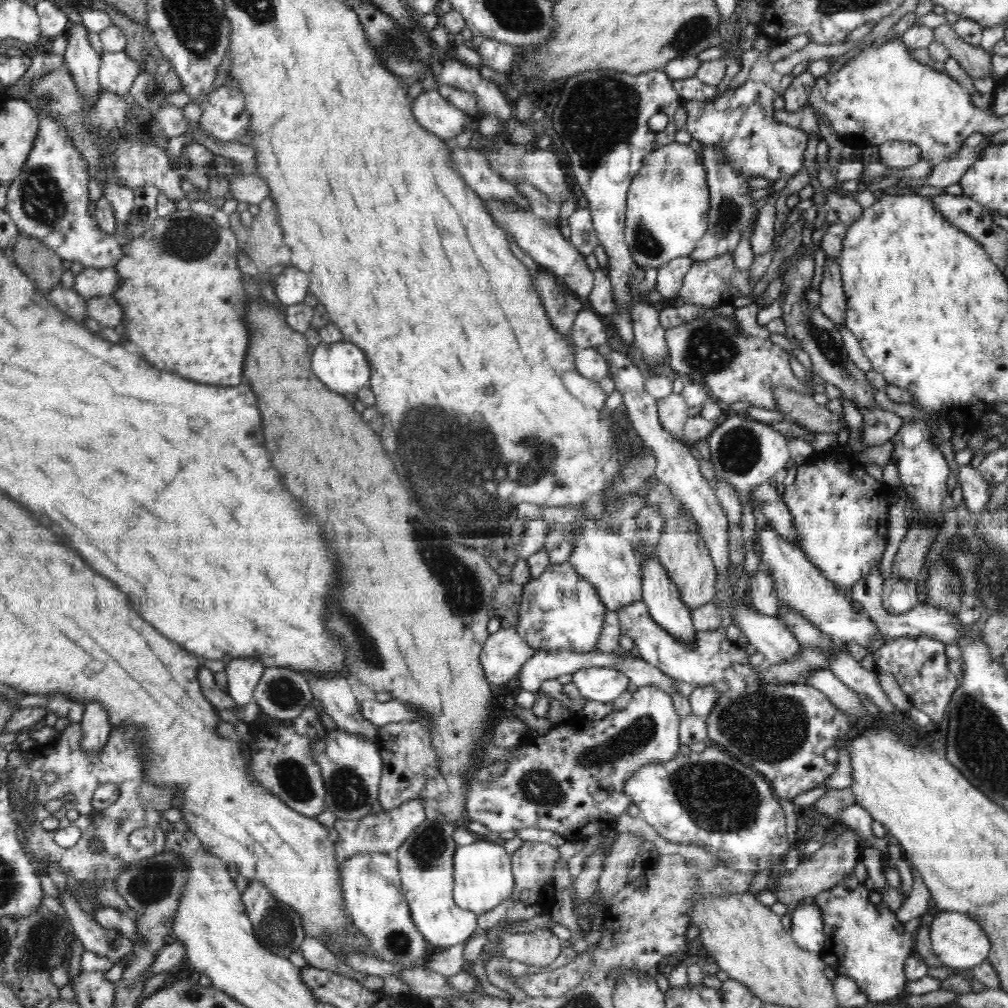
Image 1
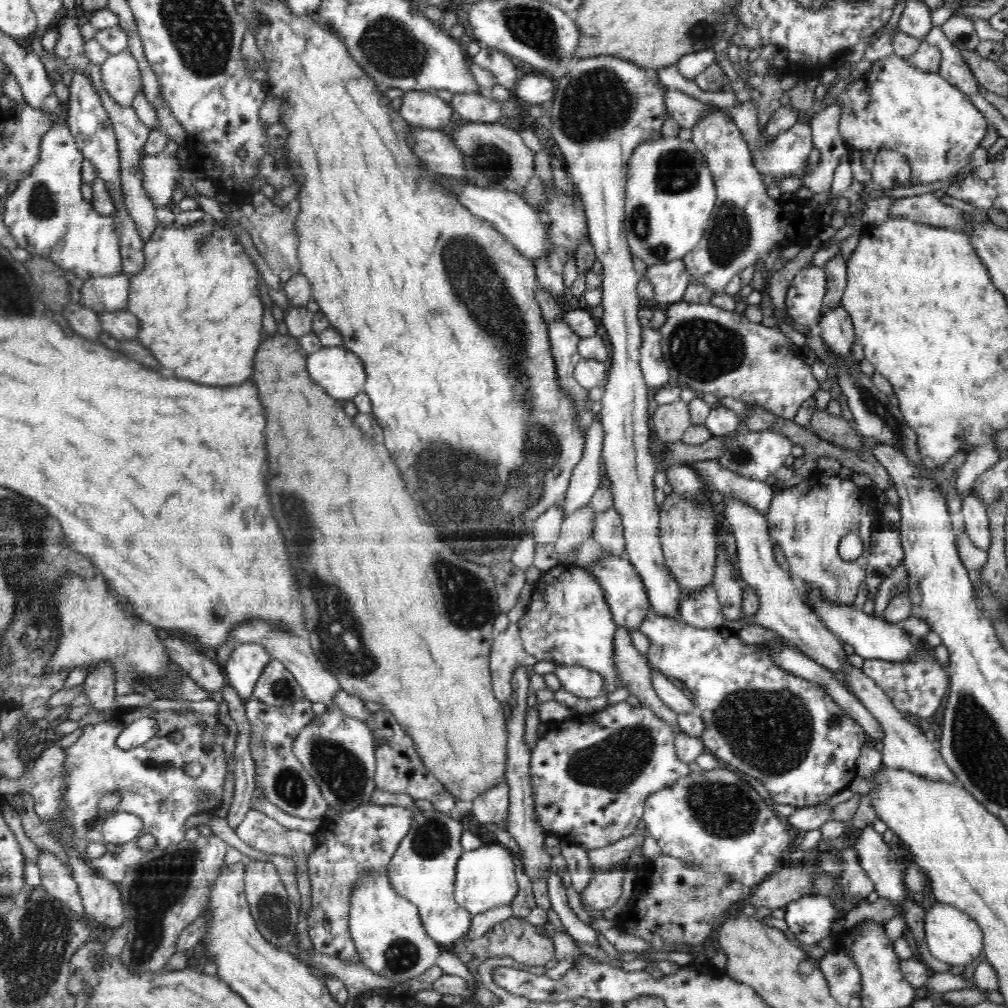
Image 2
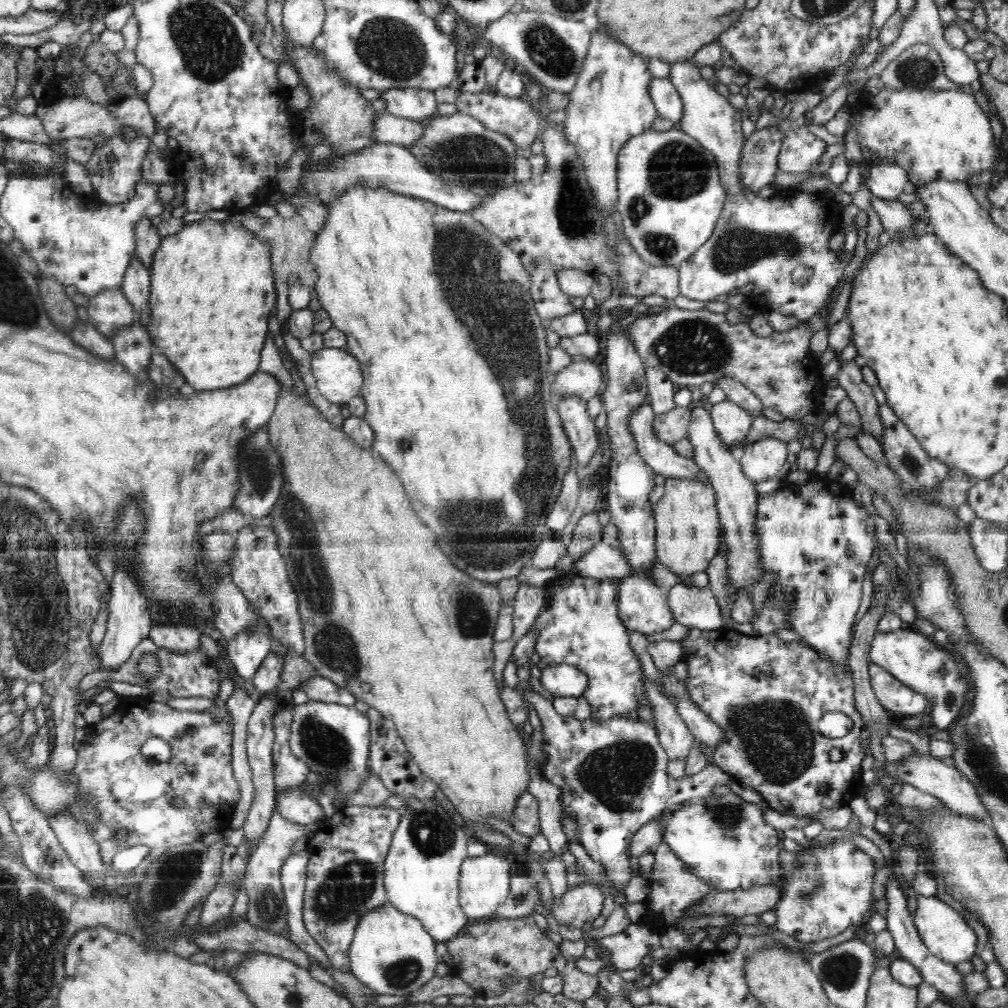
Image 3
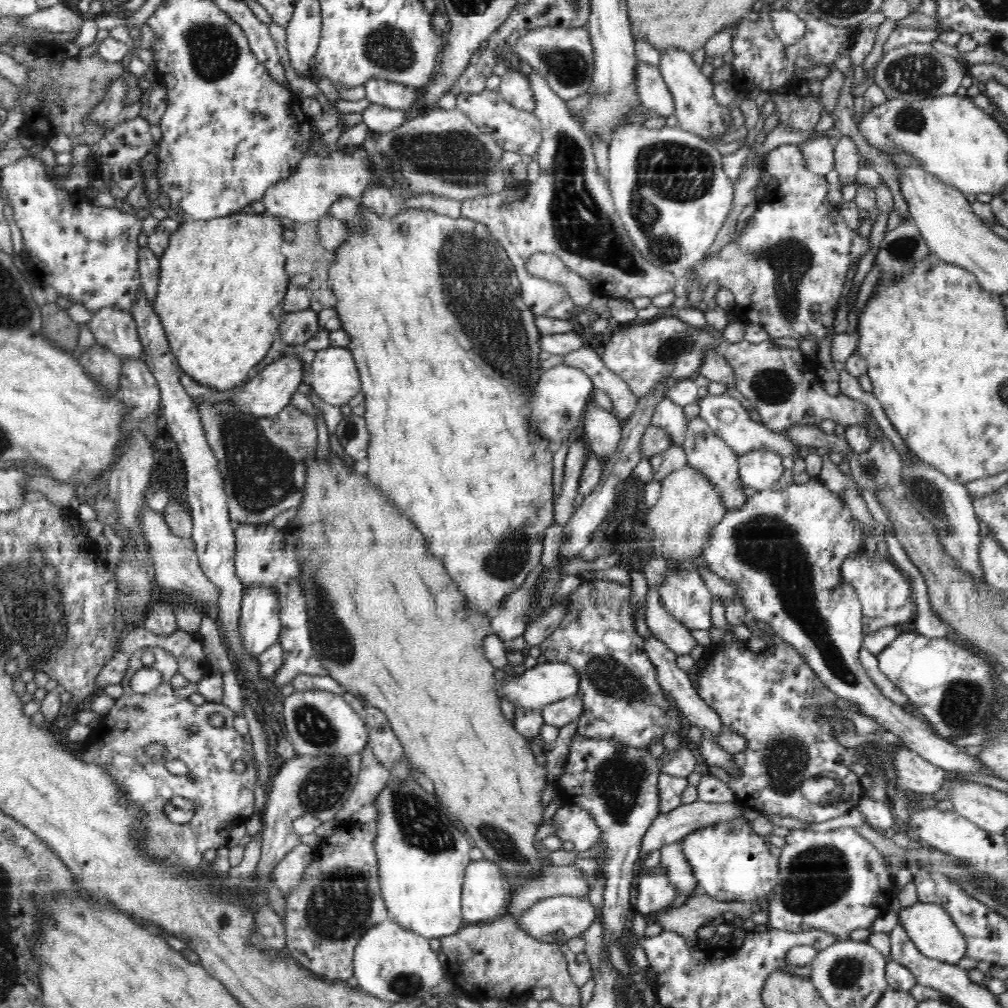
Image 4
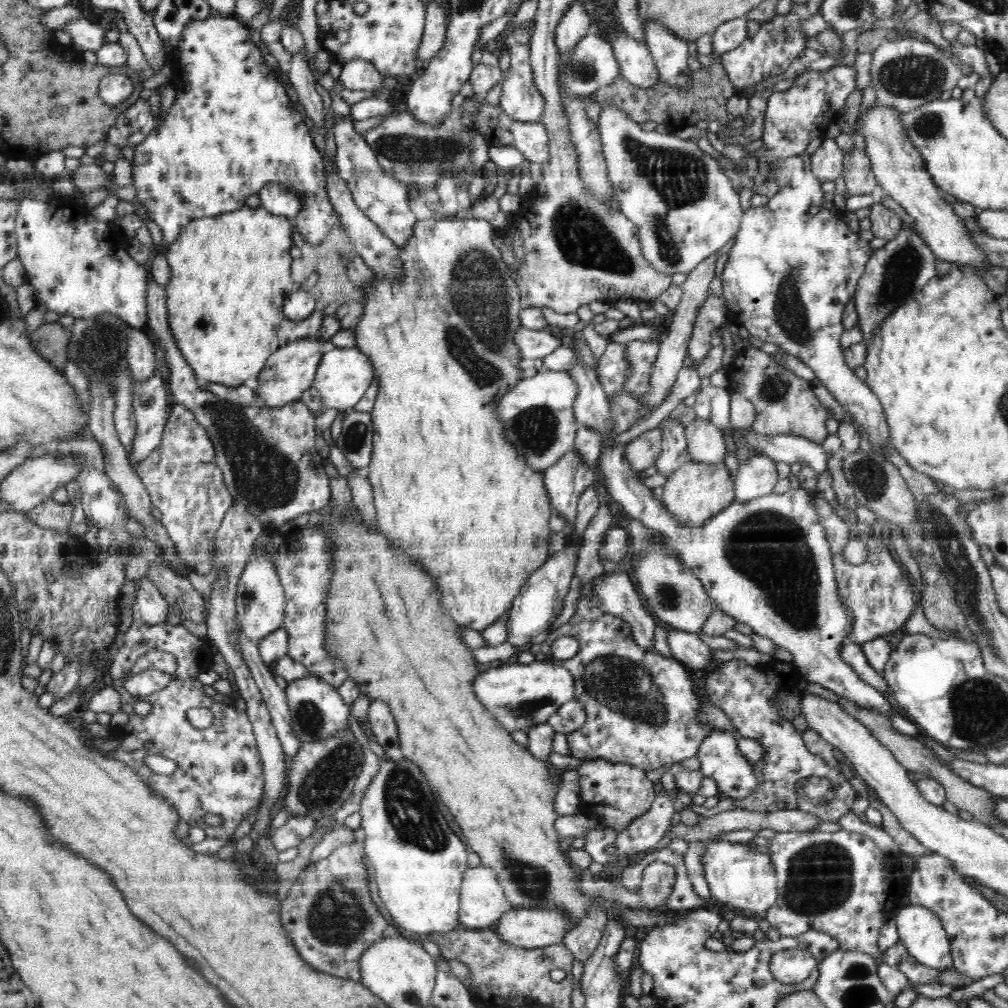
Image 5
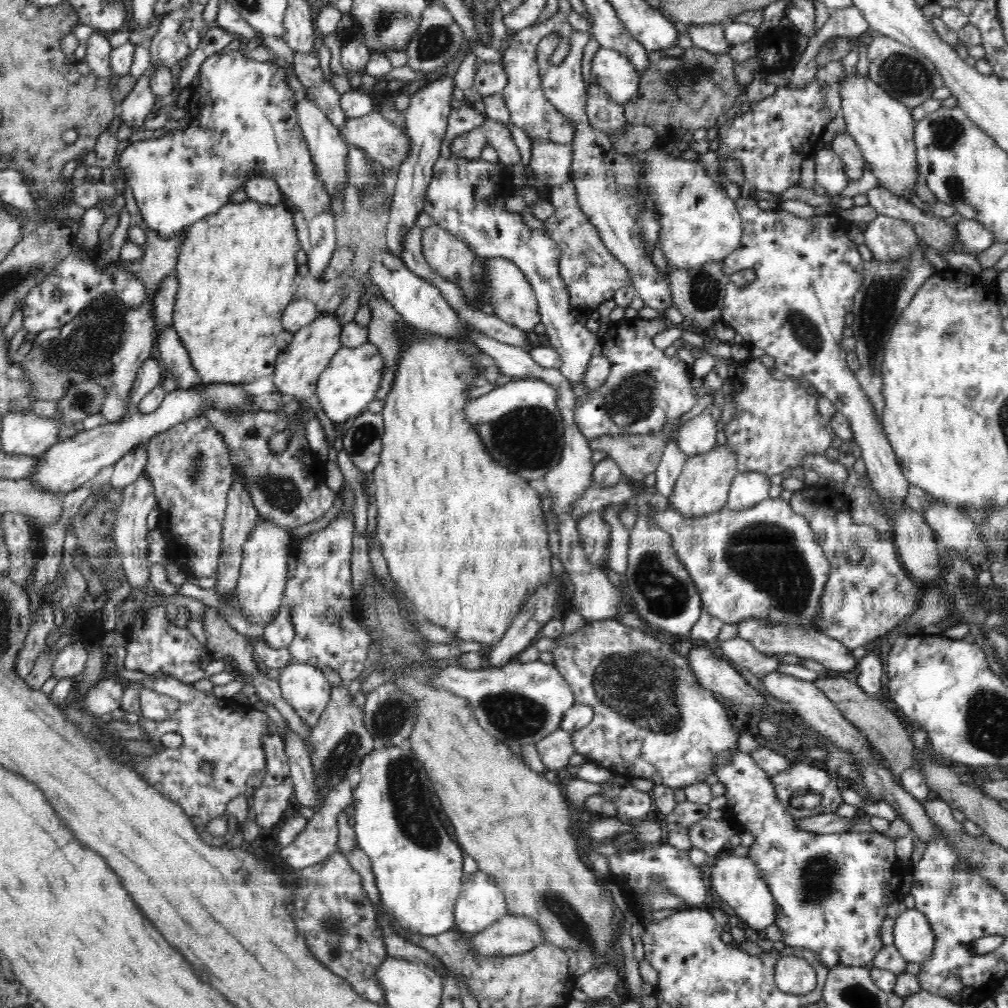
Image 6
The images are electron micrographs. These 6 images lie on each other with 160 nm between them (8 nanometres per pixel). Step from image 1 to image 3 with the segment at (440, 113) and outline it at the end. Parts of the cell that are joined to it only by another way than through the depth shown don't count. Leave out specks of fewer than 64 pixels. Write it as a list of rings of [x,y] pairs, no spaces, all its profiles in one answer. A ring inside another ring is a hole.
[[[386,89],[379,98],[386,103],[386,112],[395,117],[424,122],[438,115],[438,101],[431,90]]]

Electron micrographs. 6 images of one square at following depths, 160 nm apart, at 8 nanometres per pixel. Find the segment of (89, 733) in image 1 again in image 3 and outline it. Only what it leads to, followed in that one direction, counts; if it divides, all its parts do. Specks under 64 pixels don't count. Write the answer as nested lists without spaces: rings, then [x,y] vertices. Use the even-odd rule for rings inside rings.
[[[117,568],[110,587],[109,614],[106,633],[96,654],[100,657],[98,668],[115,669],[122,666],[132,655],[133,650],[143,638],[149,637],[152,626],[152,605],[143,596],[138,581],[130,576],[130,569]]]

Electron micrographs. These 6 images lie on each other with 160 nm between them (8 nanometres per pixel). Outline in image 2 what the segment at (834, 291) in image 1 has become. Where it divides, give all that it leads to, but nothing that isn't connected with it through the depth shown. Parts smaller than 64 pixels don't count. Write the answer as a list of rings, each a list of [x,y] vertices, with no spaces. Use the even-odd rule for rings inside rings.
[[[836,306],[821,316],[817,330],[823,342],[829,343],[840,358],[848,358],[854,367],[859,366],[858,360],[854,360],[850,353],[852,344],[855,343],[855,330],[852,319],[844,308]]]

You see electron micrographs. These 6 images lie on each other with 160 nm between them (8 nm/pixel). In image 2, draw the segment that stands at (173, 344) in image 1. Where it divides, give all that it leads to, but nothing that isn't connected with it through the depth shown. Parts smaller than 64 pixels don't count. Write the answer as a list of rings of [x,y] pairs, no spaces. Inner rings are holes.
[[[204,219],[200,222],[194,222],[186,227],[177,227],[176,225],[159,225],[143,246],[144,257],[146,262],[143,268],[129,278],[129,294],[127,299],[127,310],[130,311],[138,319],[139,332],[138,340],[150,350],[154,352],[156,360],[174,372],[176,378],[186,378],[192,382],[202,382],[208,386],[234,386],[240,384],[244,380],[250,378],[252,368],[254,368],[254,354],[258,352],[258,346],[262,342],[262,312],[264,305],[260,301],[260,292],[258,292],[258,269],[246,254],[246,250],[240,243],[236,233],[230,229],[224,228],[215,223],[211,219]]]

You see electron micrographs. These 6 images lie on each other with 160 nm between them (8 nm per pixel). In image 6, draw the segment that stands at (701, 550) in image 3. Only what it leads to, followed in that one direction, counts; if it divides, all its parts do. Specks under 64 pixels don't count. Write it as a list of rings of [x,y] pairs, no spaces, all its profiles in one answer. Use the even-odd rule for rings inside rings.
[[[716,446],[714,450],[689,457],[676,482],[670,504],[687,517],[701,517],[725,507],[730,488],[737,472],[736,454],[727,446]]]

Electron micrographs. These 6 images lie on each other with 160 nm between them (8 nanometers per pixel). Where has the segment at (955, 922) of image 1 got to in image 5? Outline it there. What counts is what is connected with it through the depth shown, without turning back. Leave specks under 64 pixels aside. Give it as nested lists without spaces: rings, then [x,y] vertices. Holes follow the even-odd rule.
[[[905,905],[892,916],[898,927],[898,935],[902,944],[908,949],[912,960],[918,962],[918,967],[926,966],[932,969],[945,970],[953,966],[950,941],[937,914],[921,905]]]

